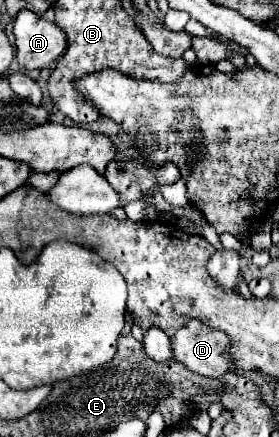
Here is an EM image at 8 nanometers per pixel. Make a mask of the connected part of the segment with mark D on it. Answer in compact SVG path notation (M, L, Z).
M191 320L191 324L175 332L171 338L171 348L173 358L199 376L219 378L231 368L231 362L225 356L227 336L205 328L197 320Z

